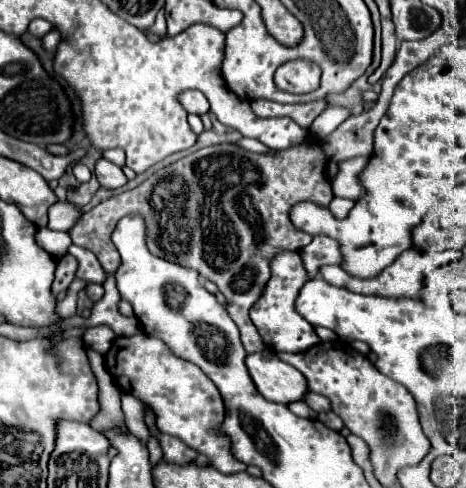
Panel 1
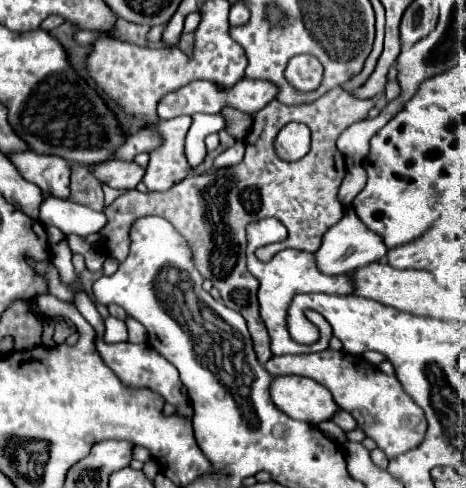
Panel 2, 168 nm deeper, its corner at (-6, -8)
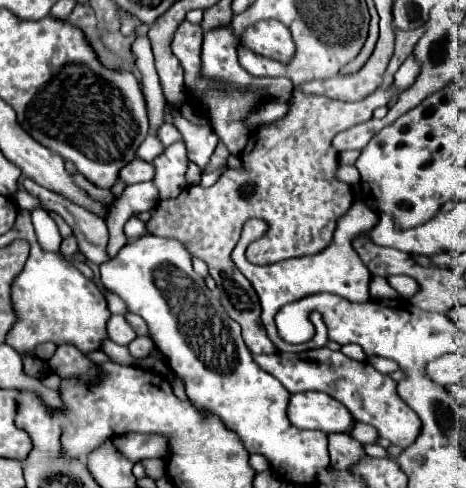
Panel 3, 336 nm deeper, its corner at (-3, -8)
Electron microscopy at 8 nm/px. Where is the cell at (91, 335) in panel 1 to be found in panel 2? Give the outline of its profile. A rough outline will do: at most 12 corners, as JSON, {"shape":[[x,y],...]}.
{"shape":[[109,316],[105,320],[105,342],[127,340],[127,324]]}

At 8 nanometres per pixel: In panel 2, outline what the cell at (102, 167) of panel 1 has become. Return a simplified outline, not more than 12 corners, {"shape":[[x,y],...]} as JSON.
{"shape":[[107,160],[93,175],[111,188],[131,190],[145,168],[135,162]]}

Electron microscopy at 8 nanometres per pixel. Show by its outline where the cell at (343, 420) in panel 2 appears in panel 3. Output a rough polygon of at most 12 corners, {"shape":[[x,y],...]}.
{"shape":[[354,422],[350,436],[362,444],[376,442],[376,430]]}

